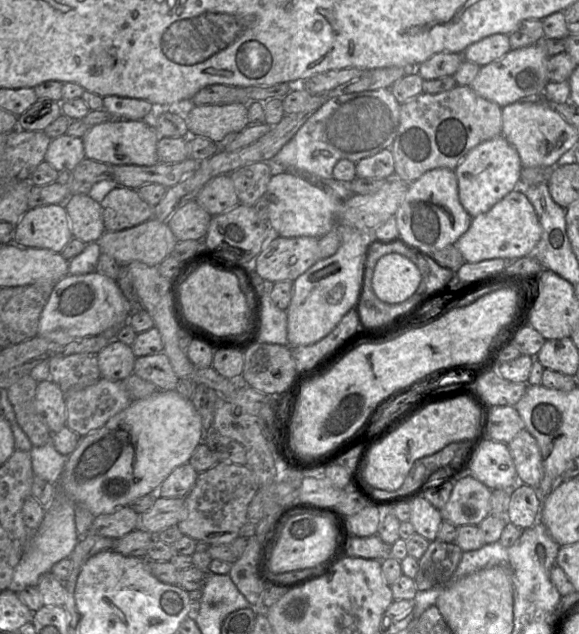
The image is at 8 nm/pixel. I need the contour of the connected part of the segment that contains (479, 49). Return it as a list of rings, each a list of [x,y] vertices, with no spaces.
[[[493,34],[469,45],[462,53],[465,61],[480,67],[503,57],[511,49],[507,34]]]

